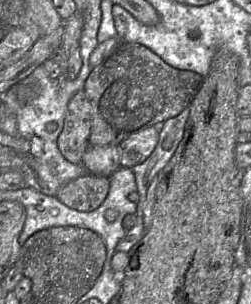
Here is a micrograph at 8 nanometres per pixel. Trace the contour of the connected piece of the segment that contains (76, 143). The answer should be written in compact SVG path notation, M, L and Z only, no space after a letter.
M84 90L75 93L67 105L64 126L57 144L62 155L71 163L81 164L89 147L91 105Z

